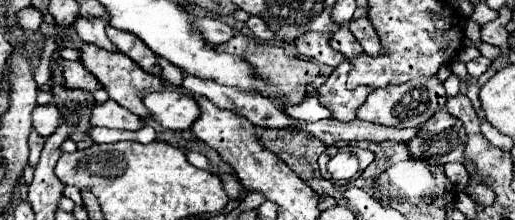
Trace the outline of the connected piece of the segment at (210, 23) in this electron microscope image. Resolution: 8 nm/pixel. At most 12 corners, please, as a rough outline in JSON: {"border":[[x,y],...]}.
{"border":[[197,18],[195,28],[215,46],[235,34],[219,18]]}

